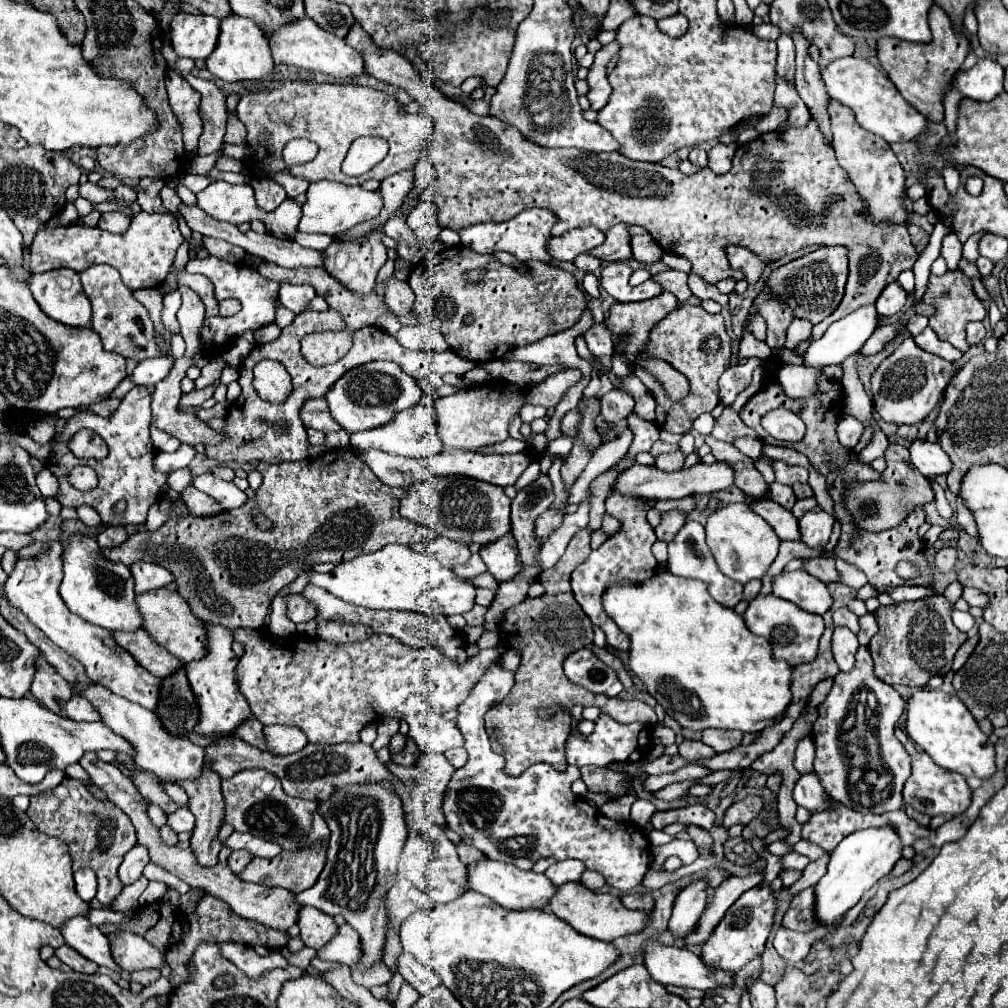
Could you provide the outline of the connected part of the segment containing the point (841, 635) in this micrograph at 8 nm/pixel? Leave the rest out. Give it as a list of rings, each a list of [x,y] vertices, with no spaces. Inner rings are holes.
[[[842,626],[834,628],[832,652],[840,666],[840,672],[850,672],[854,668],[854,656],[856,656],[858,646],[860,644],[858,644],[858,638],[854,632],[850,632],[848,628],[842,628]]]

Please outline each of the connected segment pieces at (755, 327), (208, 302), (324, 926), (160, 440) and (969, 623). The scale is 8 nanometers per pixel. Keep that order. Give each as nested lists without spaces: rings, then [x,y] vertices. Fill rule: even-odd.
[[[756,314],[756,318],[754,320],[750,320],[752,322],[752,334],[758,338],[758,340],[766,340],[766,322],[764,322],[764,318],[760,316],[760,314]]]
[[[183,268],[178,273],[178,285],[189,287],[200,296],[205,305],[206,316],[219,314],[218,300],[214,296],[213,284],[206,277],[188,273]]]
[[[304,906],[300,910],[298,926],[302,930],[304,944],[314,950],[324,948],[332,940],[332,936],[338,932],[338,924],[334,922],[334,918],[312,906]]]
[[[152,428],[150,432],[152,432],[154,448],[156,448],[158,452],[174,452],[174,450],[178,450],[180,444],[178,444],[178,440],[174,440],[170,434],[160,432],[160,430],[156,430],[156,428]]]
[[[952,608],[952,622],[954,622],[962,632],[968,632],[968,630],[976,624],[976,620],[972,618],[970,612],[960,612],[960,610],[956,610],[956,608]]]

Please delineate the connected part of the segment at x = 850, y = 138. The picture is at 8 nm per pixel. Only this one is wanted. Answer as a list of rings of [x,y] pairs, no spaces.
[[[830,98],[830,126],[832,126],[832,148],[836,152],[836,158],[840,166],[850,174],[850,180],[854,182],[862,200],[866,202],[868,212],[874,218],[874,222],[876,224],[906,222],[908,212],[904,208],[904,198],[902,198],[902,192],[906,188],[904,172],[902,172],[898,158],[890,150],[888,142],[860,128],[854,118],[854,112],[846,108],[844,104],[838,104],[834,98]]]

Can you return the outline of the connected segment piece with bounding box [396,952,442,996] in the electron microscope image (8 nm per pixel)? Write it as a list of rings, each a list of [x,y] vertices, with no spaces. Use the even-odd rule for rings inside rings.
[[[402,952],[402,954],[398,956],[398,960],[396,960],[396,971],[403,976],[404,980],[406,980],[410,986],[414,986],[414,988],[418,990],[420,996],[432,992],[436,986],[442,984],[442,982],[438,980],[438,976],[436,976],[430,968],[422,966],[422,964],[420,964],[418,960],[414,960],[408,952]]]

